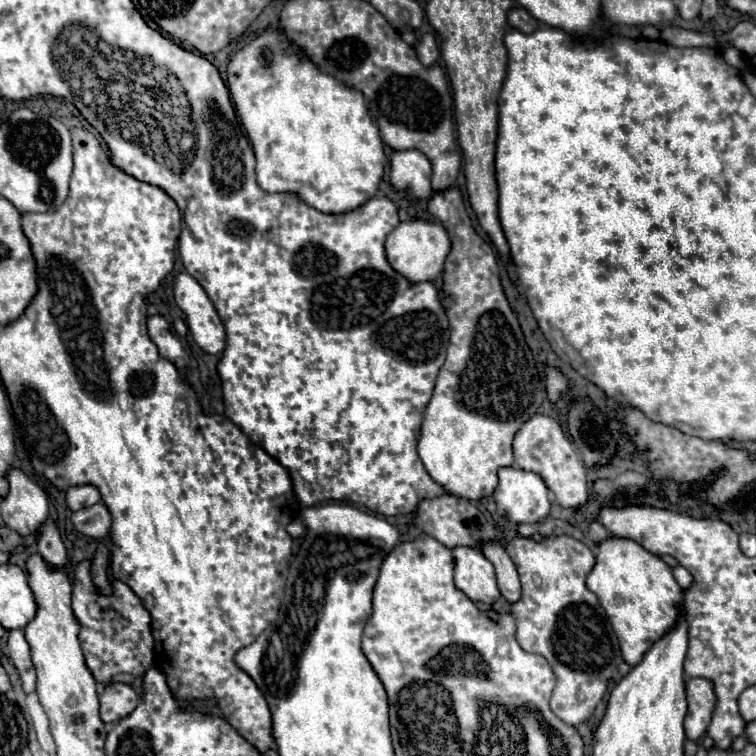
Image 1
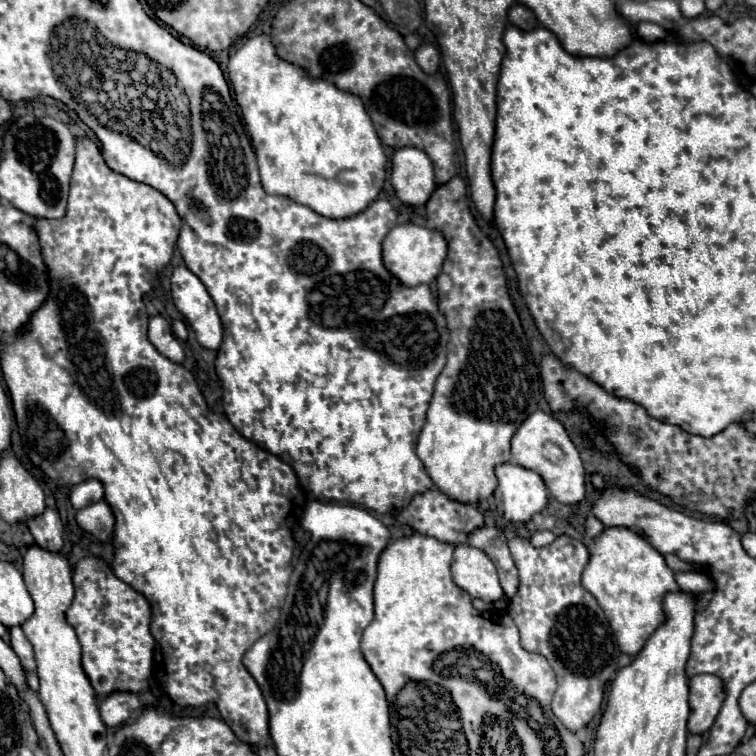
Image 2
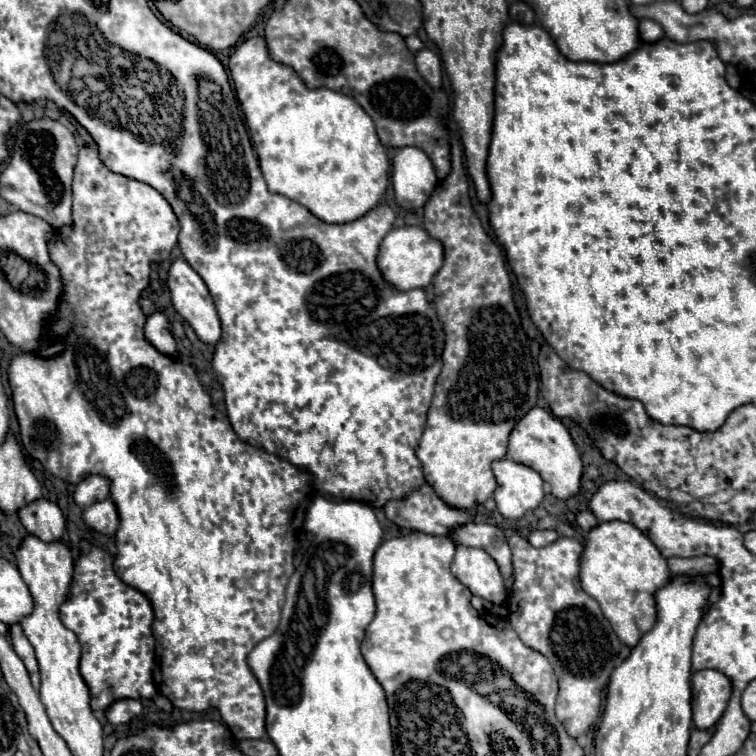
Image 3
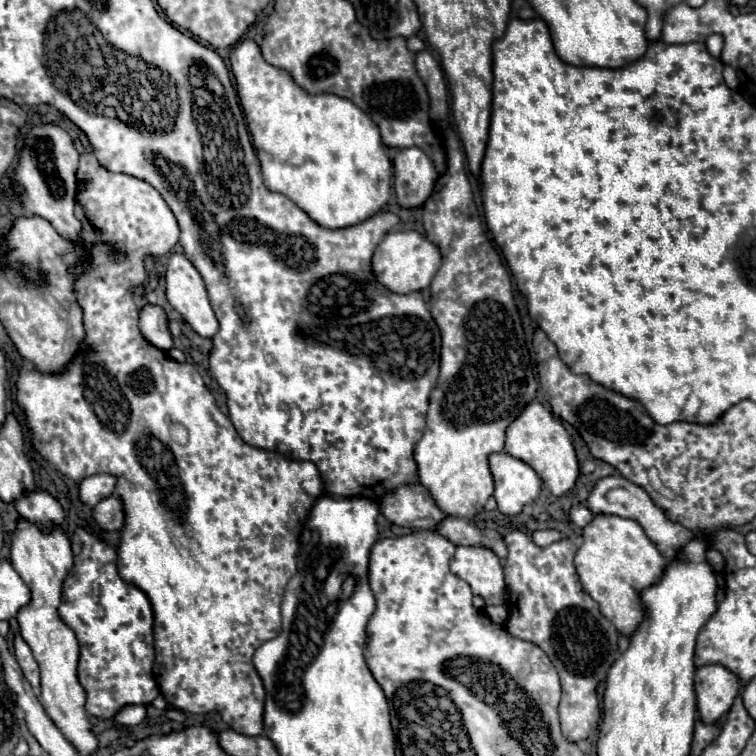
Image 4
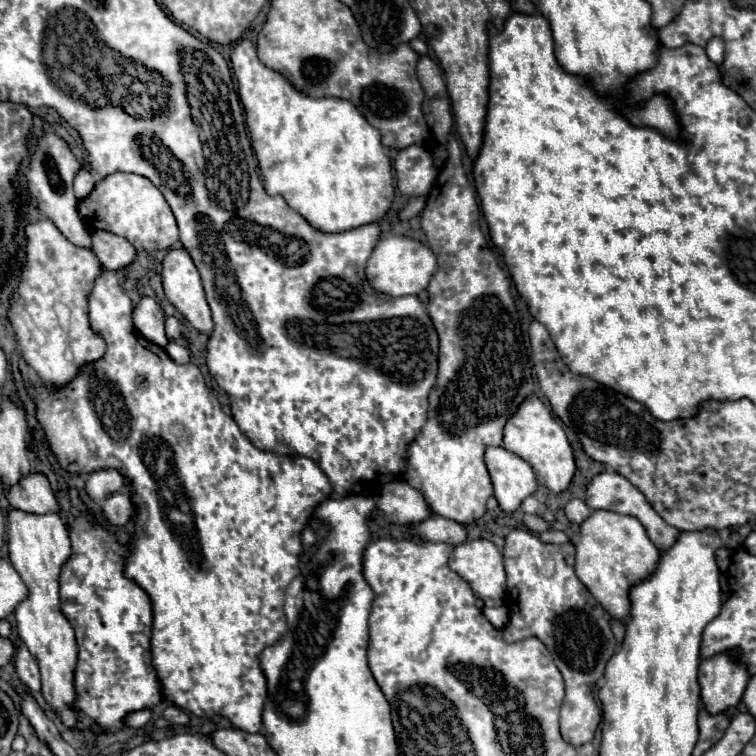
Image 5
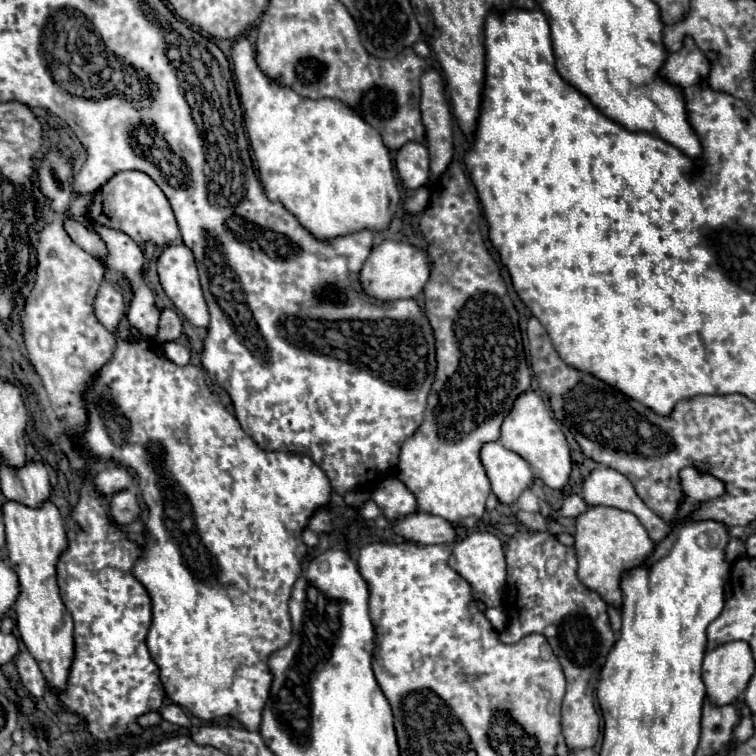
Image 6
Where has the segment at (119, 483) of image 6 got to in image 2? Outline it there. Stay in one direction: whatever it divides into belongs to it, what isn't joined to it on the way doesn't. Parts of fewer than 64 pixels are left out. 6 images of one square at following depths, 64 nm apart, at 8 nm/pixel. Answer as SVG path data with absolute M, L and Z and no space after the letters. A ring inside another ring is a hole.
M86 480L70 488L70 504L74 506L74 510L100 502L102 498L104 498L104 488L98 480Z

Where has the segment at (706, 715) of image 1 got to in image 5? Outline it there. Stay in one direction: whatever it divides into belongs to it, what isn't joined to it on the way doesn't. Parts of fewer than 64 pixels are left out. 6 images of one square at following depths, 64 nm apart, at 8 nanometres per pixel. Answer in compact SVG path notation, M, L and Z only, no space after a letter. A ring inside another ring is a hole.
M718 654L700 664L700 698L708 712L726 712L738 706L748 684L748 670L730 656Z

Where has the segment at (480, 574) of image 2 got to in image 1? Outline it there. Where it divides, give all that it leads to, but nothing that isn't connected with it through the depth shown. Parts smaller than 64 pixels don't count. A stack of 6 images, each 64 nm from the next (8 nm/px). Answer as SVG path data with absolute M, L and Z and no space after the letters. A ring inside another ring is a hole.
M458 546L452 550L454 556L454 582L472 602L494 604L500 598L494 566L484 558L480 550Z

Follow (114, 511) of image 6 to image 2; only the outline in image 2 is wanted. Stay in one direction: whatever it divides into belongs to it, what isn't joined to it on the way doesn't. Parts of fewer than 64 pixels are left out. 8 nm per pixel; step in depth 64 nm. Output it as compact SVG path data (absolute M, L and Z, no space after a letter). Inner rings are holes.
M102 500L96 504L90 504L88 508L82 508L76 512L76 522L82 530L94 534L100 540L106 540L114 532L114 514L110 506Z

